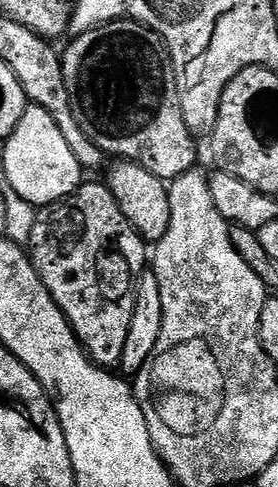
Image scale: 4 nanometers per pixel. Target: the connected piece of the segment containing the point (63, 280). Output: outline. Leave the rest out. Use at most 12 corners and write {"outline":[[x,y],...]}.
{"outline":[[106,182],[29,254],[87,356],[122,364],[149,247]]}

